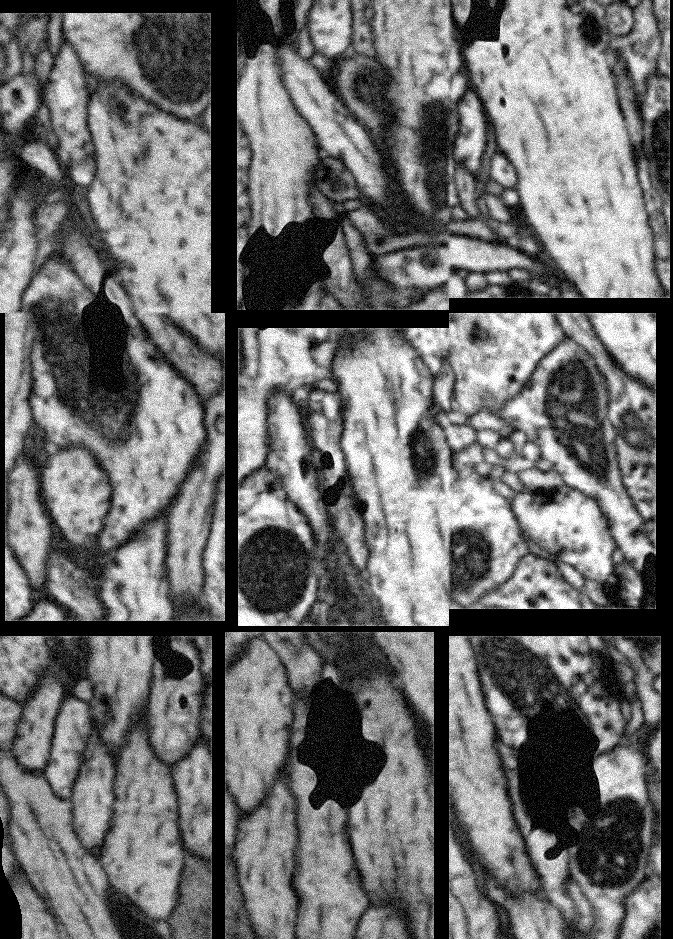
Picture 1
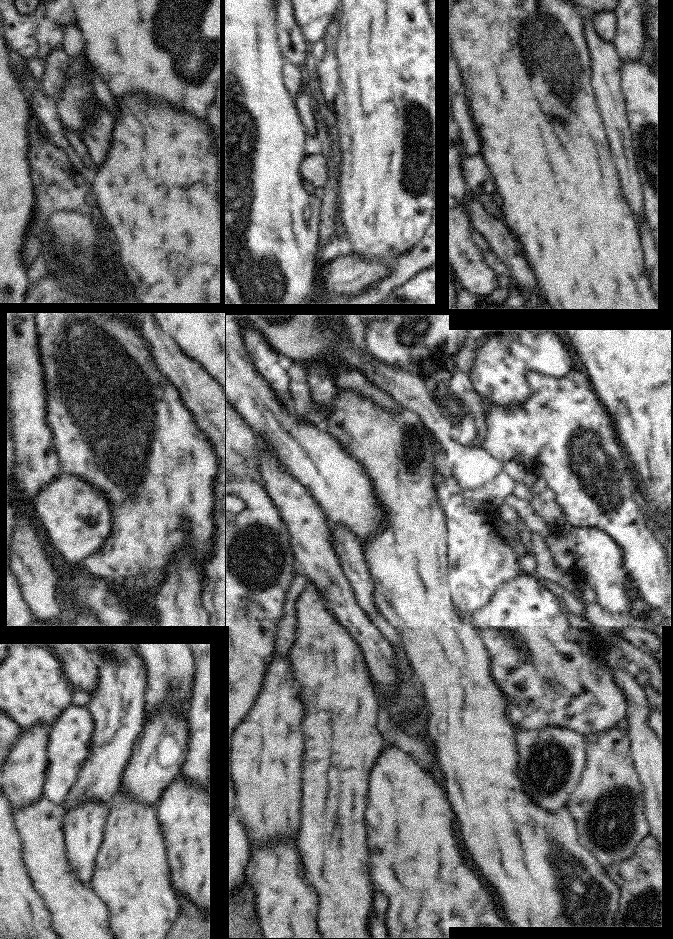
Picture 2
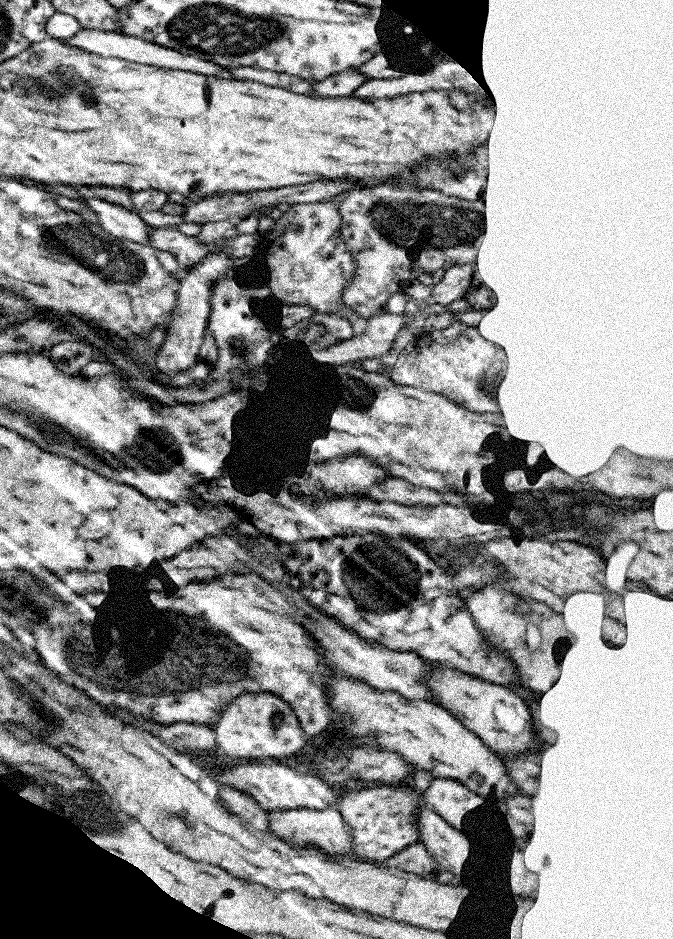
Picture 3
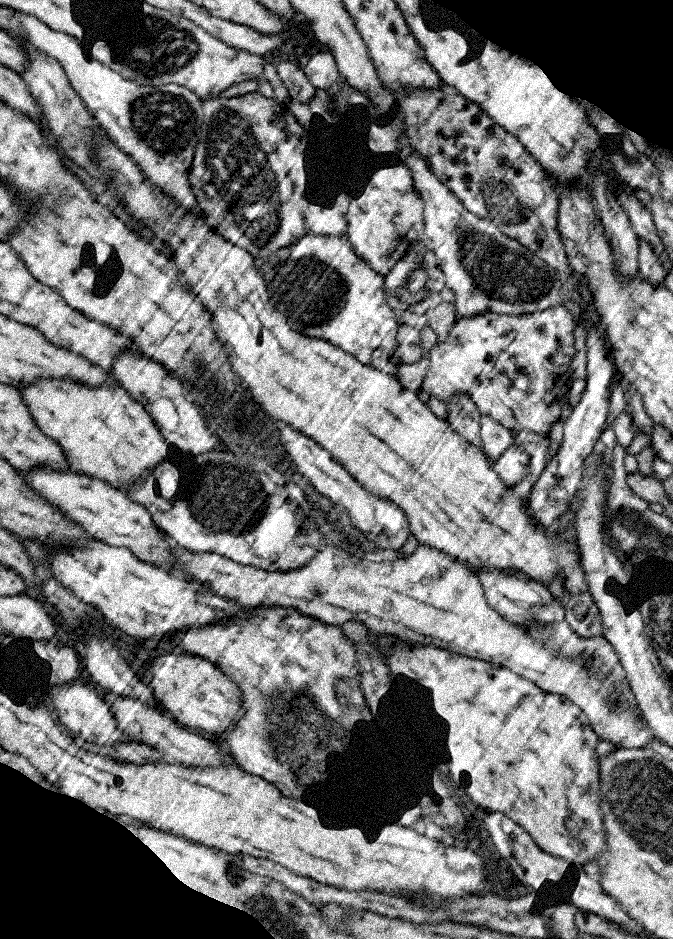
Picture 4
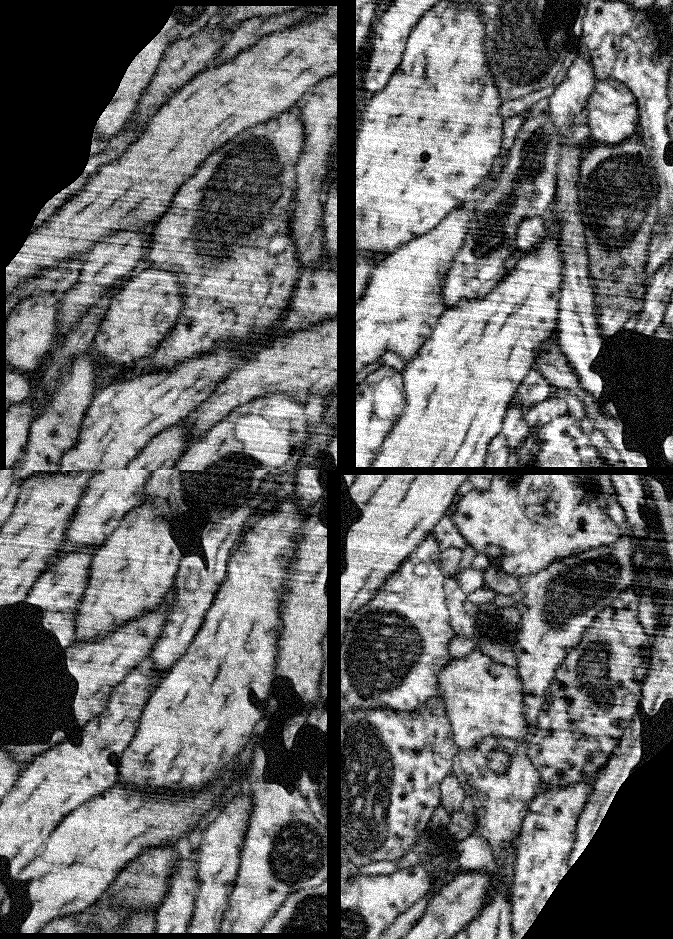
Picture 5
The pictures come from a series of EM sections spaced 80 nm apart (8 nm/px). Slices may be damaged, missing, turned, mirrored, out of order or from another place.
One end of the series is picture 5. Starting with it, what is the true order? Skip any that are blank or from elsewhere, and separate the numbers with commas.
5, 4, 1, 3, 2

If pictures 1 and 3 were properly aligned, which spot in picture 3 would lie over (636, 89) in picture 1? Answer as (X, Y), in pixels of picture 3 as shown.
(136, 40)

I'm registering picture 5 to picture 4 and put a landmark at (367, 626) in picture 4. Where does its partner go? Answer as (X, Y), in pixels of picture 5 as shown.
(314, 319)

